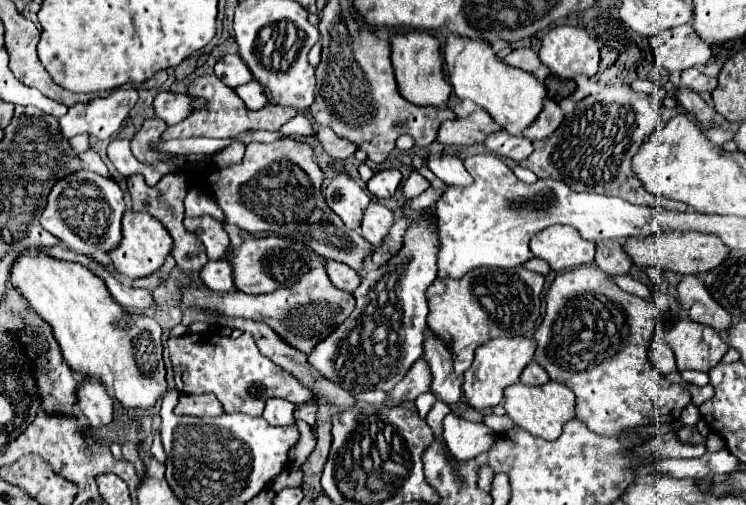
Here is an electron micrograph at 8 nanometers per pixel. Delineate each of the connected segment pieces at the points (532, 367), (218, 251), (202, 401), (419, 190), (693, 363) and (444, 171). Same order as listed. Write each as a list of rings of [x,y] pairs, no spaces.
[[[533,360],[525,366],[523,374],[521,374],[521,384],[527,384],[527,386],[539,386],[539,384],[545,384],[549,382],[549,376],[547,372]]]
[[[187,216],[185,226],[203,242],[209,260],[219,260],[225,256],[229,248],[229,236],[221,222],[217,222],[211,216],[197,216],[197,218]]]
[[[181,394],[179,396],[179,404],[175,406],[175,414],[219,416],[219,414],[223,414],[223,406],[221,406],[221,402],[213,394],[205,394],[205,396]]]
[[[413,170],[413,172],[411,172],[411,176],[407,178],[407,182],[403,184],[401,192],[403,192],[403,196],[409,200],[409,198],[415,198],[415,196],[423,194],[427,188],[429,188],[429,182]]]
[[[681,318],[667,334],[667,344],[677,358],[677,370],[701,370],[709,372],[725,356],[729,346],[721,340],[719,332],[711,326],[697,324],[689,318]]]
[[[429,154],[425,158],[427,168],[445,184],[457,184],[457,186],[469,186],[471,176],[463,166],[463,160],[455,154]]]

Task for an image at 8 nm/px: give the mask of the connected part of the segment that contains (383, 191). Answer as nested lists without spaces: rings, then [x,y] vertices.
[[[391,168],[391,170],[375,172],[373,178],[367,182],[367,188],[375,198],[389,198],[397,190],[399,182],[401,182],[401,172]]]

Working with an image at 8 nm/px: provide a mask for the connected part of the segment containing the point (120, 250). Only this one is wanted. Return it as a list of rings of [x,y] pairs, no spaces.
[[[125,210],[121,228],[123,228],[123,242],[119,242],[119,246],[115,250],[111,250],[111,254],[107,254],[113,262],[115,272],[121,274],[123,278],[135,280],[135,278],[143,278],[143,276],[149,276],[155,270],[159,270],[161,264],[165,262],[167,254],[171,252],[171,236],[165,230],[165,226],[147,212]]]

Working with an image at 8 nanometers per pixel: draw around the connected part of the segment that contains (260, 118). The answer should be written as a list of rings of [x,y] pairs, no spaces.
[[[215,74],[195,78],[189,84],[187,94],[193,96],[193,98],[203,98],[205,100],[205,106],[199,108],[199,110],[193,110],[183,122],[167,128],[167,132],[161,134],[163,140],[169,140],[169,138],[193,138],[193,136],[231,138],[231,136],[239,134],[243,130],[249,130],[249,128],[255,128],[255,130],[271,130],[273,132],[273,130],[279,130],[283,124],[287,124],[291,118],[297,116],[297,110],[295,108],[285,108],[285,106],[275,106],[275,104],[267,104],[265,108],[261,108],[257,112],[247,110],[245,104],[235,94],[235,90],[229,88],[229,86],[223,86],[223,82]]]

